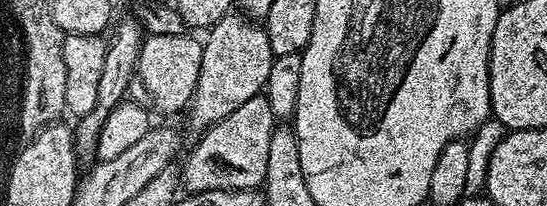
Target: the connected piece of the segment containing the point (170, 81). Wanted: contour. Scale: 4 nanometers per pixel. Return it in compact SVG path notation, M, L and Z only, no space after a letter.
M154 34L147 35L142 41L137 83L142 83L150 100L162 112L178 112L187 107L194 97L196 82L200 78L203 41L194 34Z

